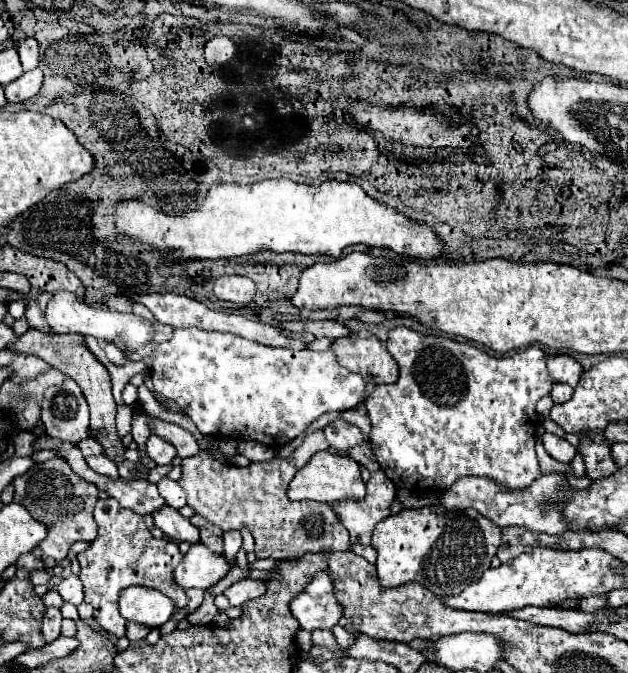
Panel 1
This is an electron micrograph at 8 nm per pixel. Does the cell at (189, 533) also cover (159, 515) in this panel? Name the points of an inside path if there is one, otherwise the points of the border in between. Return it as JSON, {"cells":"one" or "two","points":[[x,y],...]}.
{"cells":"one","points":[[177,521]]}

